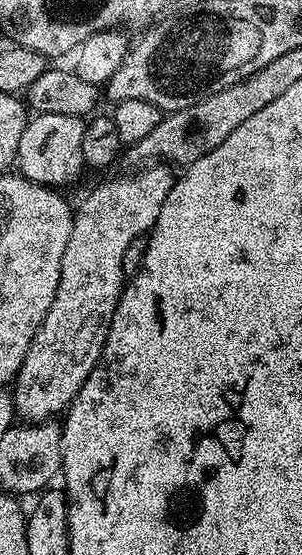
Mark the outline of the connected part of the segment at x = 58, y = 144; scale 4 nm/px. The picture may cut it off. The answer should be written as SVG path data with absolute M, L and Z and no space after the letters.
M37 114L25 123L23 136L19 136L16 169L22 178L29 178L41 186L65 188L86 169L83 160L83 132L86 119L79 116L55 116Z

